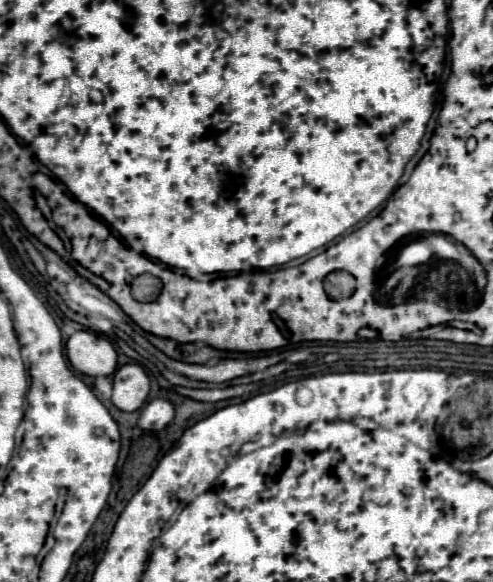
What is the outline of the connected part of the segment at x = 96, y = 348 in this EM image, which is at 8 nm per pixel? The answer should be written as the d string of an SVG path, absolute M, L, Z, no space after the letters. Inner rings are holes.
M76 331L66 341L66 355L72 367L84 375L112 375L118 365L118 355L105 336L92 331Z

